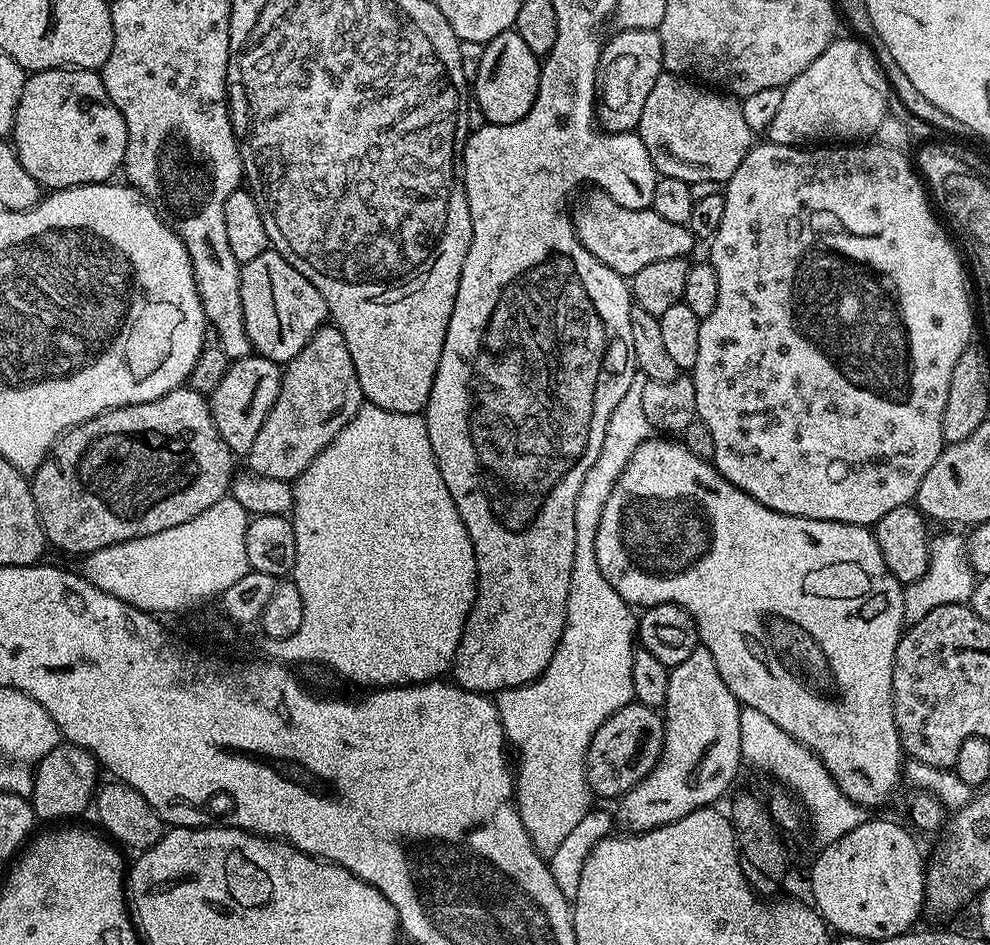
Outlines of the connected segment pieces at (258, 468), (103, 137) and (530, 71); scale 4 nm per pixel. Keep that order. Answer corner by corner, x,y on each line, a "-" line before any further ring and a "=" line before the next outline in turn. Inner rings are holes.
335,326
318,329
304,349
283,365
278,402
274,402
262,430
258,430
258,438
254,438
254,446
246,453
247,467
257,476
296,481
364,403
364,391
354,370
354,358
346,350
346,338
=
51,68
31,73
25,79
10,140
26,174
37,180
41,189
59,190
111,181
115,177
112,175
121,171
128,135
126,122
118,106
110,102
110,94
106,94
104,78
99,71
90,68
=
514,30
498,34
484,45
474,83
474,104
480,107
487,123
513,124
527,114
540,89
541,63
541,57
536,56

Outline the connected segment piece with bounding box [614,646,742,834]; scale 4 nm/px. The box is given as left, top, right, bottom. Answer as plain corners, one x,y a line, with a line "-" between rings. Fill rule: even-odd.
697,646
694,654
686,658
678,666
669,671
669,685
666,689
666,700
662,707
664,717
664,745
660,760
650,770
642,782
638,782
627,794
619,797
614,816
625,833
649,832
663,824
678,822
678,818
686,818
699,808
715,805
716,799
727,790
742,765
740,755
740,735
738,734
738,718
741,710
740,701
730,694
730,686
718,674
718,666
714,666
714,654
703,646

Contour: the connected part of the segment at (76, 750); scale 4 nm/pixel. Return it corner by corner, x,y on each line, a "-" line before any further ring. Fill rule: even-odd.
67,742
57,744
54,750
50,750
50,754
46,754
34,766
30,799
37,821
68,822
71,816
80,816
87,808
89,811
98,791
96,772
96,759
86,749

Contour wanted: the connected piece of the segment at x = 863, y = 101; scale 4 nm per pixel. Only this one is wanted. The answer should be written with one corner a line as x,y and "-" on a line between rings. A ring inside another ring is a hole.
837,38
798,78
794,78
783,87
782,103
778,105
778,114
774,122
766,129
766,136
773,144
803,145
805,142
860,142
875,137
882,118
889,115
888,98
890,89
884,73
877,67
872,48
859,39
843,40

